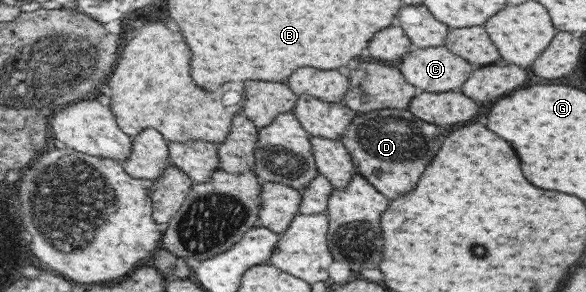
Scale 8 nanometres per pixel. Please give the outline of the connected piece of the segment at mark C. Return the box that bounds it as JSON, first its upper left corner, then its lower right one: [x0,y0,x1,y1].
[398,44,477,92]

